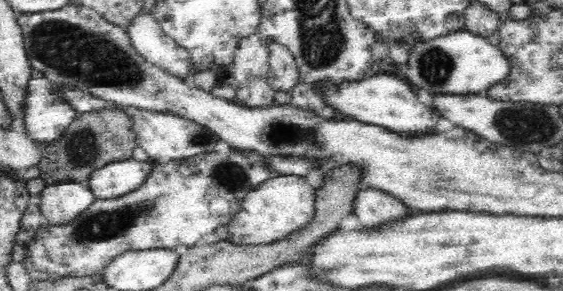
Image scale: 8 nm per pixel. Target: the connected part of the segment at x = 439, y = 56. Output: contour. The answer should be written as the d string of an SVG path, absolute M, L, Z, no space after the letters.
M467 29L459 30L418 43L411 49L406 77L411 85L424 96L465 96L487 93L489 88L502 82L511 71L511 59L498 45L492 45L486 37Z

